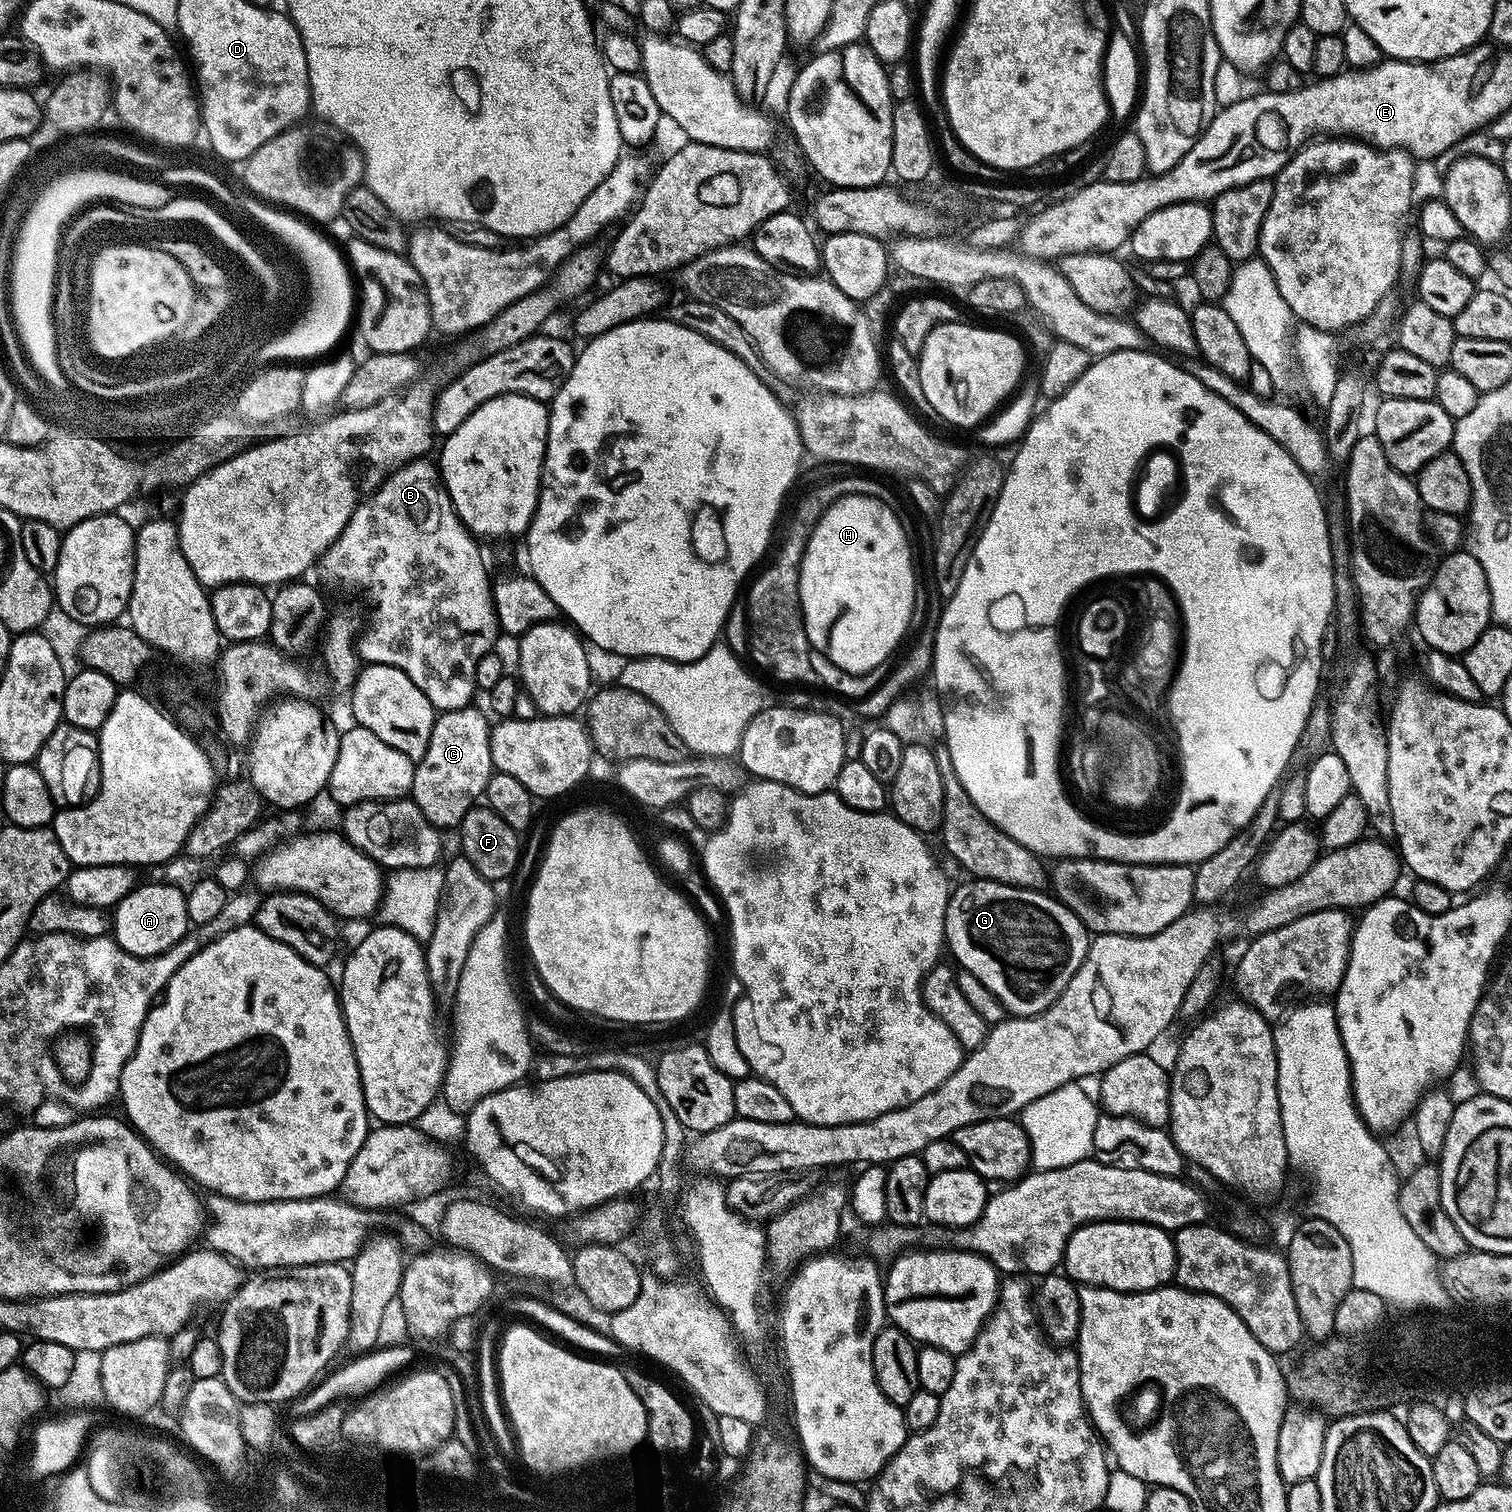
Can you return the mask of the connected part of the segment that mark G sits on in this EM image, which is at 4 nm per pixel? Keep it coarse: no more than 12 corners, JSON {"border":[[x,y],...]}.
{"border":[[972,878],[944,943],[1013,1017],[1060,997],[1090,945],[1047,891]]}

